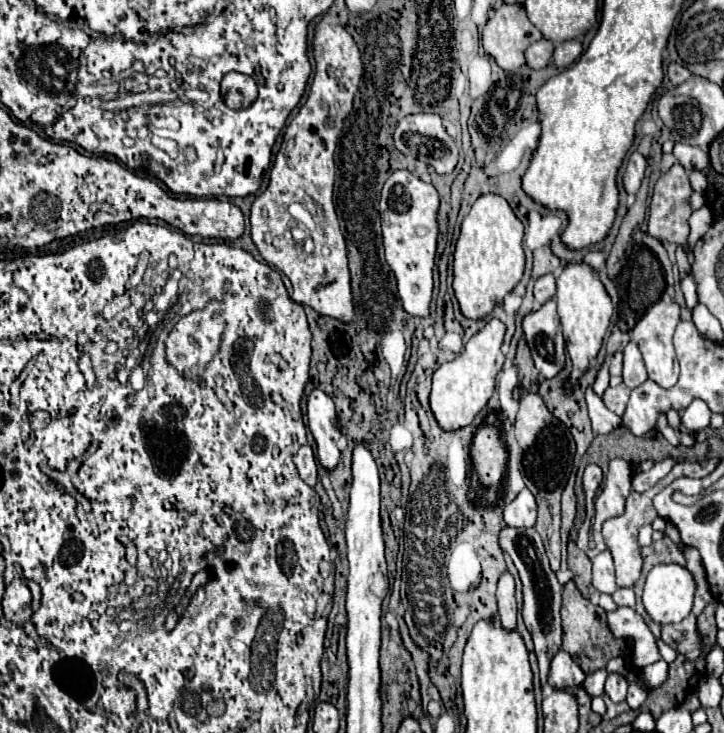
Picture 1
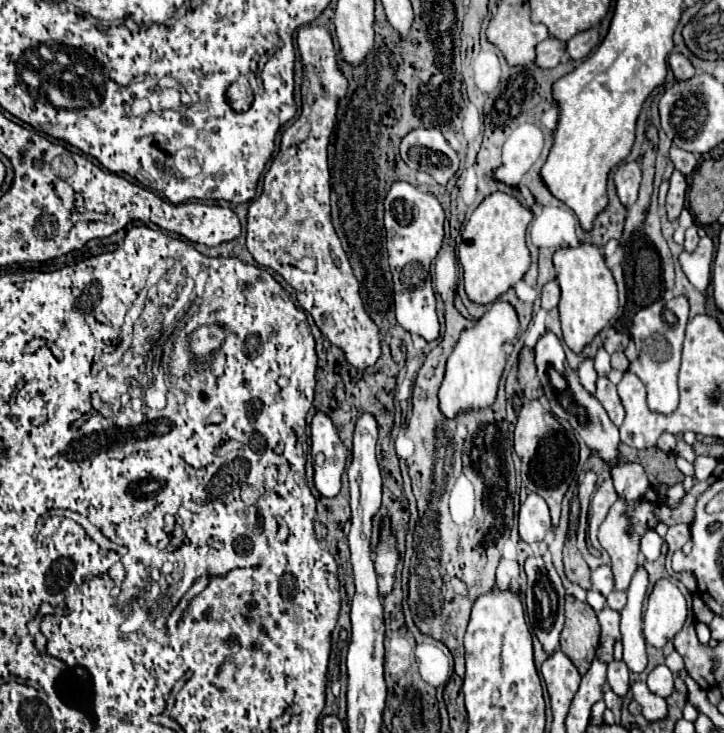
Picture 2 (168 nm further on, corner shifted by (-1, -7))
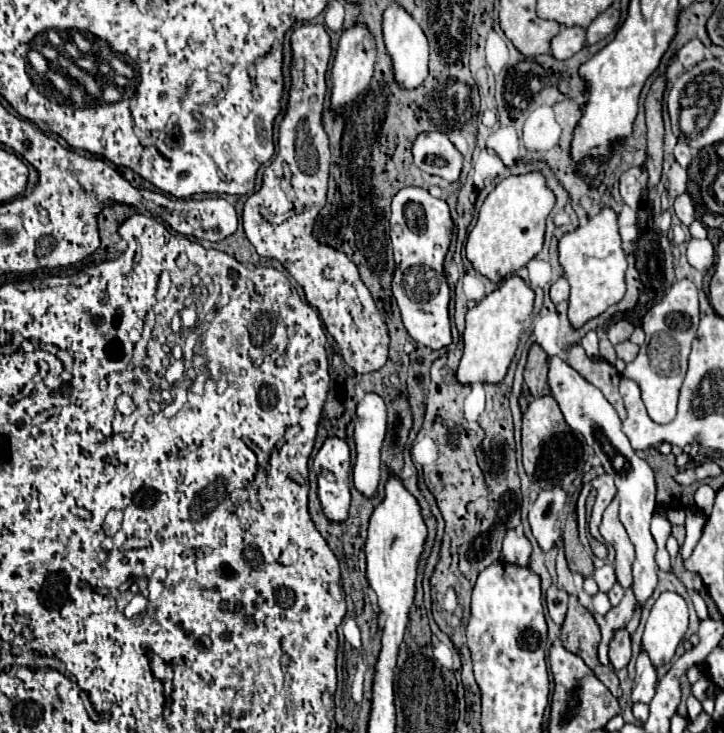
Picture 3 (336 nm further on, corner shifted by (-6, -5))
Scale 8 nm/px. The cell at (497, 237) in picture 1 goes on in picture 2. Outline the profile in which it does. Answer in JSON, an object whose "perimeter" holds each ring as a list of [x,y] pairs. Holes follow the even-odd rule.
{"perimeter":[[[502,191],[486,197],[468,219],[458,247],[458,259],[464,269],[464,287],[474,303],[494,303],[502,293],[514,287],[530,267],[530,251],[526,247],[526,227],[532,211],[516,197]]]}

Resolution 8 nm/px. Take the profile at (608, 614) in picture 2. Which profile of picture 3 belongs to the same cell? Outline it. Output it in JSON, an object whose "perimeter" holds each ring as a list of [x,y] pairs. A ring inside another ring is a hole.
{"perimeter":[[[597,593],[597,595],[593,595],[593,611],[597,613],[597,615],[607,615],[609,611],[611,611],[611,603],[609,603],[609,597],[605,595],[605,593]]]}

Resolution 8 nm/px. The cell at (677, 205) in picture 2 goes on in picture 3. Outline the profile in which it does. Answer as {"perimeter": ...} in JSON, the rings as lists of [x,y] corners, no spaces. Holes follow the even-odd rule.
{"perimeter":[[[673,163],[671,165],[671,171],[669,171],[669,195],[671,197],[679,197],[681,193],[687,191],[687,171],[679,165],[679,163]]]}

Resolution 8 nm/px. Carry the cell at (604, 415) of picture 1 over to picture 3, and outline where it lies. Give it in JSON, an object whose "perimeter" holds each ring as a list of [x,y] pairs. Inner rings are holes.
{"perimeter":[[[589,331],[589,333],[585,335],[585,339],[581,341],[581,347],[585,349],[585,355],[587,355],[587,357],[591,357],[591,359],[597,359],[597,357],[599,357],[599,351],[597,351],[597,335],[595,335],[595,331]]]}

